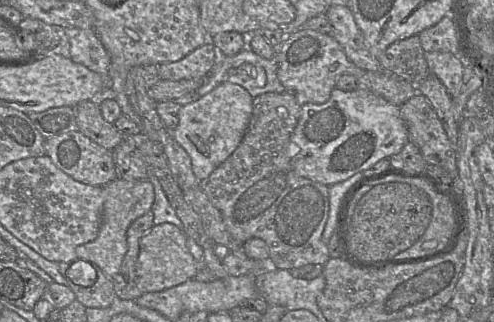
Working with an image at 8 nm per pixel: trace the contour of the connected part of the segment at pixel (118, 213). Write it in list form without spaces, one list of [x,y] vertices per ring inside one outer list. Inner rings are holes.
[[[122,178],[103,186],[104,206],[102,221],[97,237],[76,248],[78,259],[88,261],[111,278],[119,272],[124,256],[128,250],[127,230],[131,223],[152,209],[155,192],[153,184],[147,180],[128,181]]]

